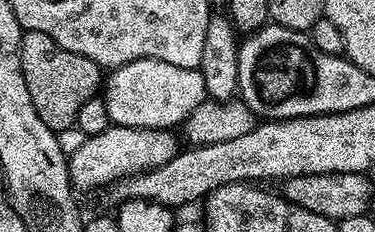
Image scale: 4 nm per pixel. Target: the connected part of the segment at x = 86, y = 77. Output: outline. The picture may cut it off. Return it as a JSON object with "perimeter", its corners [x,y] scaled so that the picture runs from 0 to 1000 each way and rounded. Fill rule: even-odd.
{"perimeter":[[[80,125],[59,138],[45,228],[56,246],[56,319],[72,366],[72,409],[83,409],[83,444],[104,513],[115,513],[115,530],[125,530],[125,547],[155,582],[171,556],[197,552],[221,444],[261,414],[272,379],[272,284],[221,237],[200,237],[200,220],[157,203],[157,185],[136,168],[136,151],[115,151],[115,134]]]}

